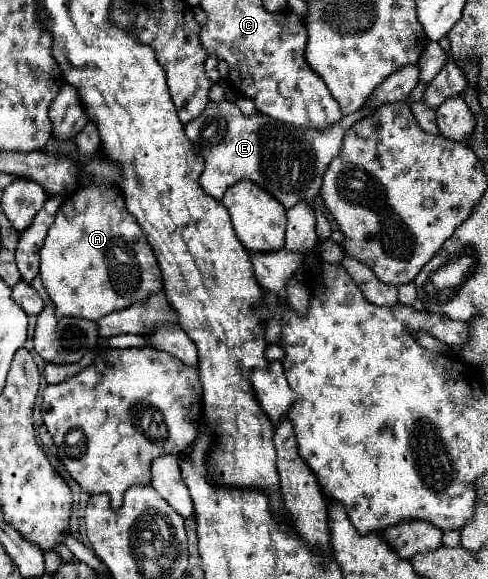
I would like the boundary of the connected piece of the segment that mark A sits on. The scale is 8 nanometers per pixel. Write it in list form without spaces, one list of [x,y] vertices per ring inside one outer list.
[[[102,185],[82,187],[80,191],[70,195],[58,209],[56,221],[50,225],[50,231],[40,249],[40,279],[54,303],[58,319],[84,317],[98,321],[112,311],[144,303],[152,293],[162,291],[162,275],[158,261],[136,219],[126,211],[122,193],[116,187]]]

